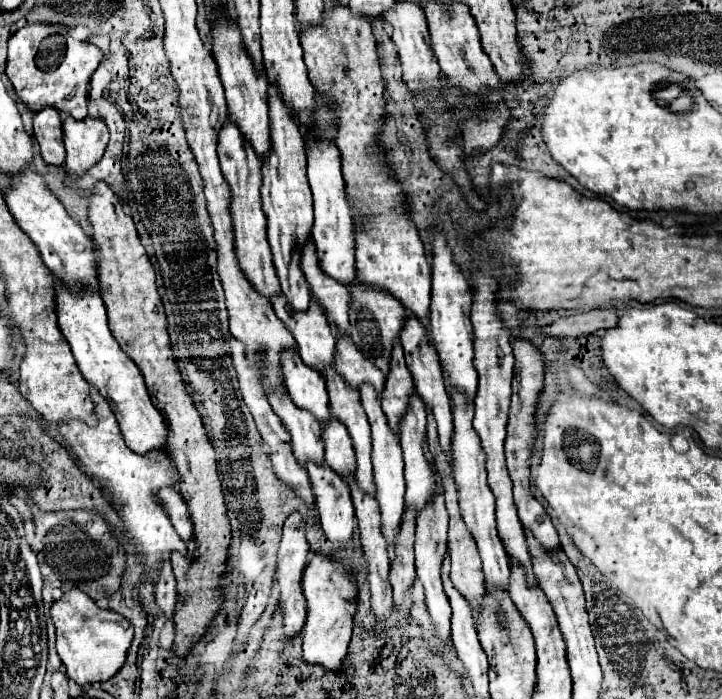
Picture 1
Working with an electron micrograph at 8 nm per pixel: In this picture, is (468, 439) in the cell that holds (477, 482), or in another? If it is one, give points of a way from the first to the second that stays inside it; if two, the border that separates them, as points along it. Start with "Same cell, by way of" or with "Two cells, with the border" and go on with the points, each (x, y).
Same cell, by way of (466, 462)

